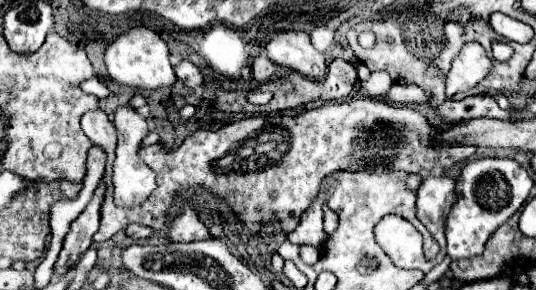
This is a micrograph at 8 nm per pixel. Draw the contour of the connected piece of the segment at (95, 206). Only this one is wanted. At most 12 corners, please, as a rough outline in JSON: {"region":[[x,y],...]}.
{"region":[[100,180],[86,210],[70,224],[54,266],[64,274],[92,246],[106,184]]}

